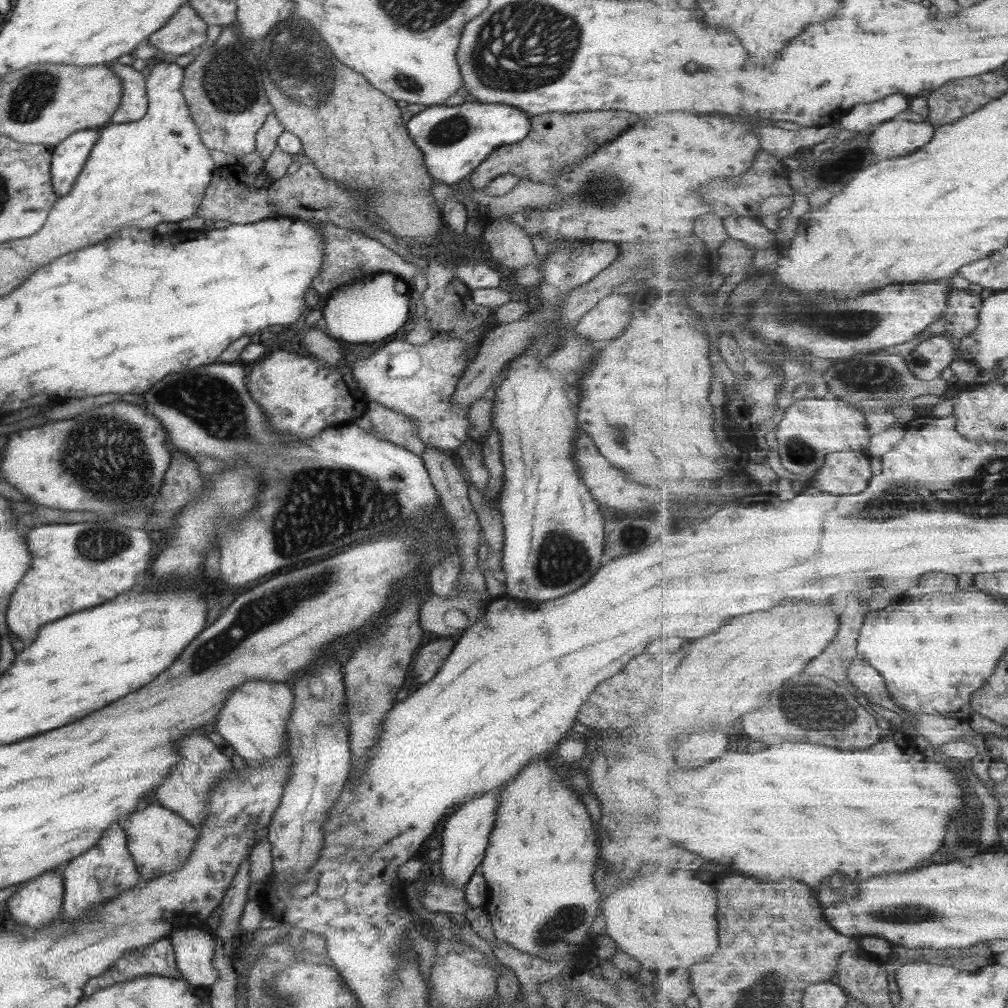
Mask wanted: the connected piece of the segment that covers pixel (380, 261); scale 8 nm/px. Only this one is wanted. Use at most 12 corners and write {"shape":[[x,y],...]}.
{"shape":[[328,222],[310,284],[321,298],[382,272],[412,288],[419,268],[379,241]]}

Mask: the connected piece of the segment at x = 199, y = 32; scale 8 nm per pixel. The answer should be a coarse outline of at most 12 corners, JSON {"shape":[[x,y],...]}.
{"shape":[[187,4],[144,41],[169,59],[204,44],[206,22]]}

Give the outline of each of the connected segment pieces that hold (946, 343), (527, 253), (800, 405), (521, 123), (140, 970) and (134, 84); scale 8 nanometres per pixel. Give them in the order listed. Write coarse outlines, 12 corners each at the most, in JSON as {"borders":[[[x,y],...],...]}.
{"borders":[[[933,336],[905,359],[921,380],[935,380],[956,359],[957,344]],[[488,222],[481,235],[491,258],[517,270],[537,258],[515,223]],[[798,397],[775,429],[781,463],[812,478],[828,454],[867,450],[855,403]],[[501,104],[433,106],[404,123],[433,182],[456,187],[529,119]],[[168,938],[127,950],[89,978],[82,998],[146,974],[182,978]],[[117,60],[107,64],[121,83],[108,124],[135,122],[146,113],[141,72]]]}

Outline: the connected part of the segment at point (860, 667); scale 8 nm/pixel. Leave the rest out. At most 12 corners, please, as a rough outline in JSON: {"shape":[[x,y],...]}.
{"shape":[[865,660],[848,670],[854,686],[893,712],[906,712]]}

